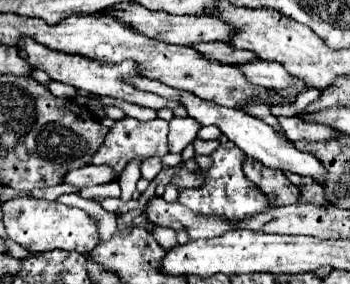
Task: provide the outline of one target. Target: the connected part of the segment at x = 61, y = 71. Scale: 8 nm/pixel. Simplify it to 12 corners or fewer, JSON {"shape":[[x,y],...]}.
{"shape":[[33,42],[17,50],[51,80],[87,94],[153,108],[179,106],[121,82],[141,74],[135,62],[101,66],[93,58],[59,54]]}

